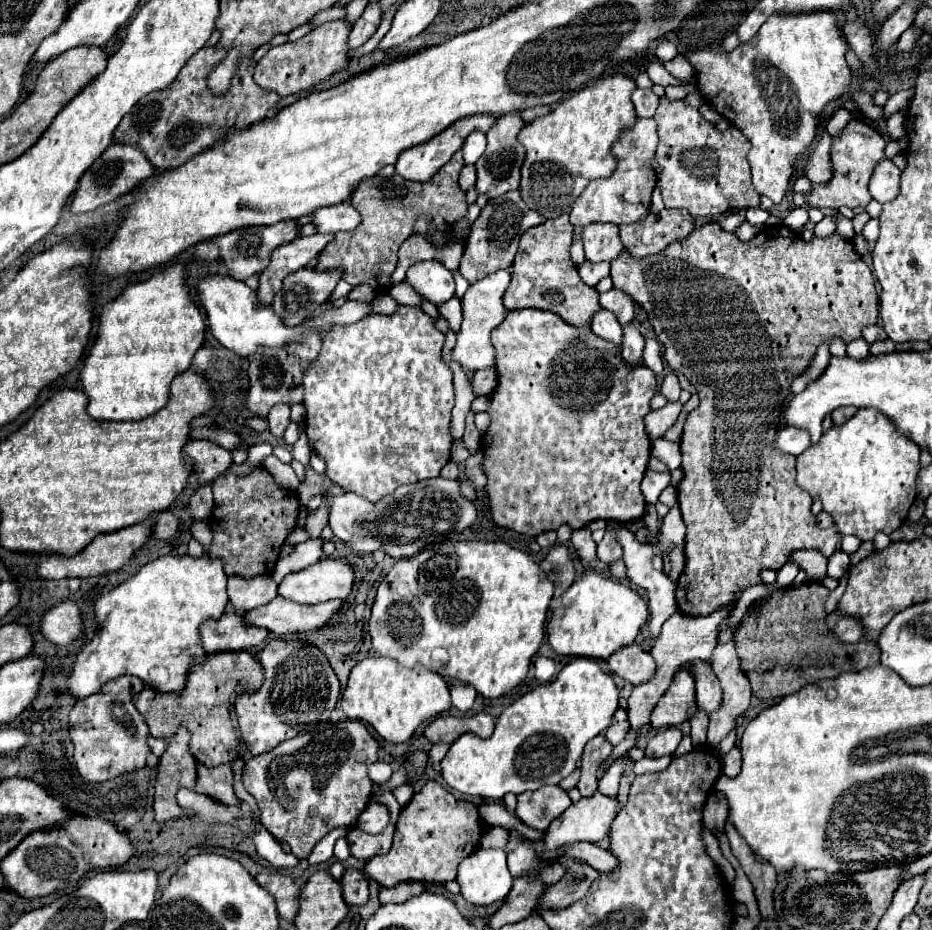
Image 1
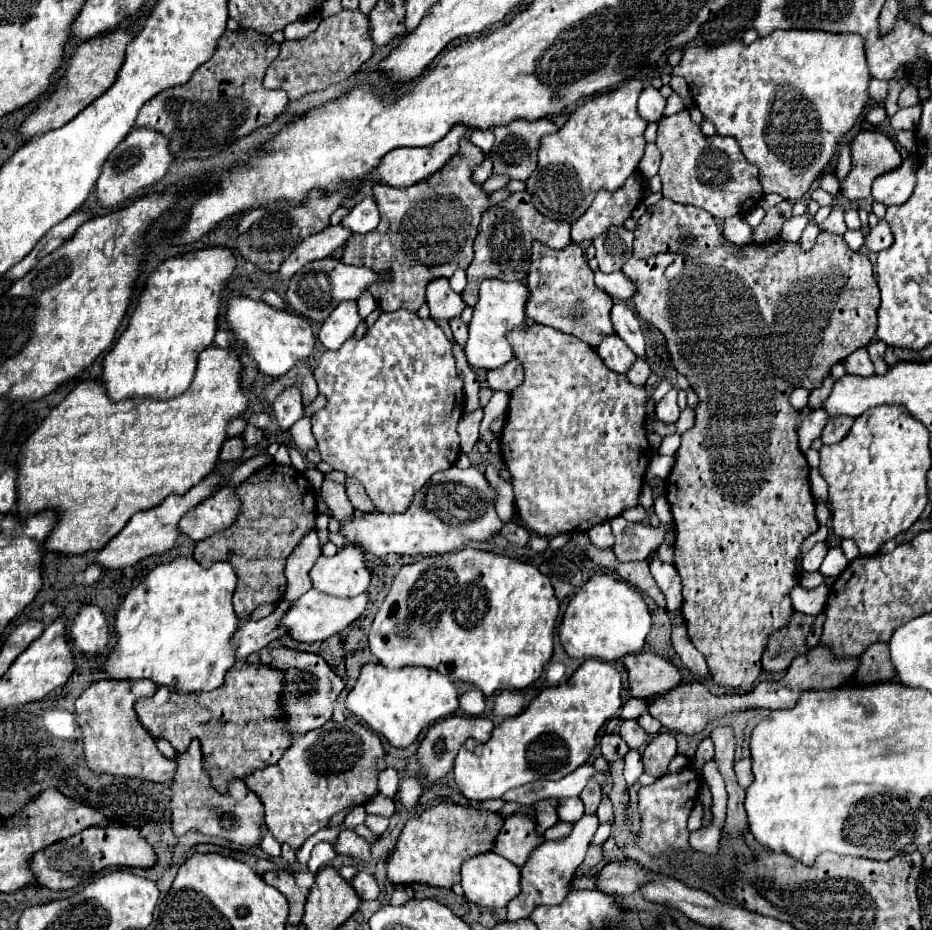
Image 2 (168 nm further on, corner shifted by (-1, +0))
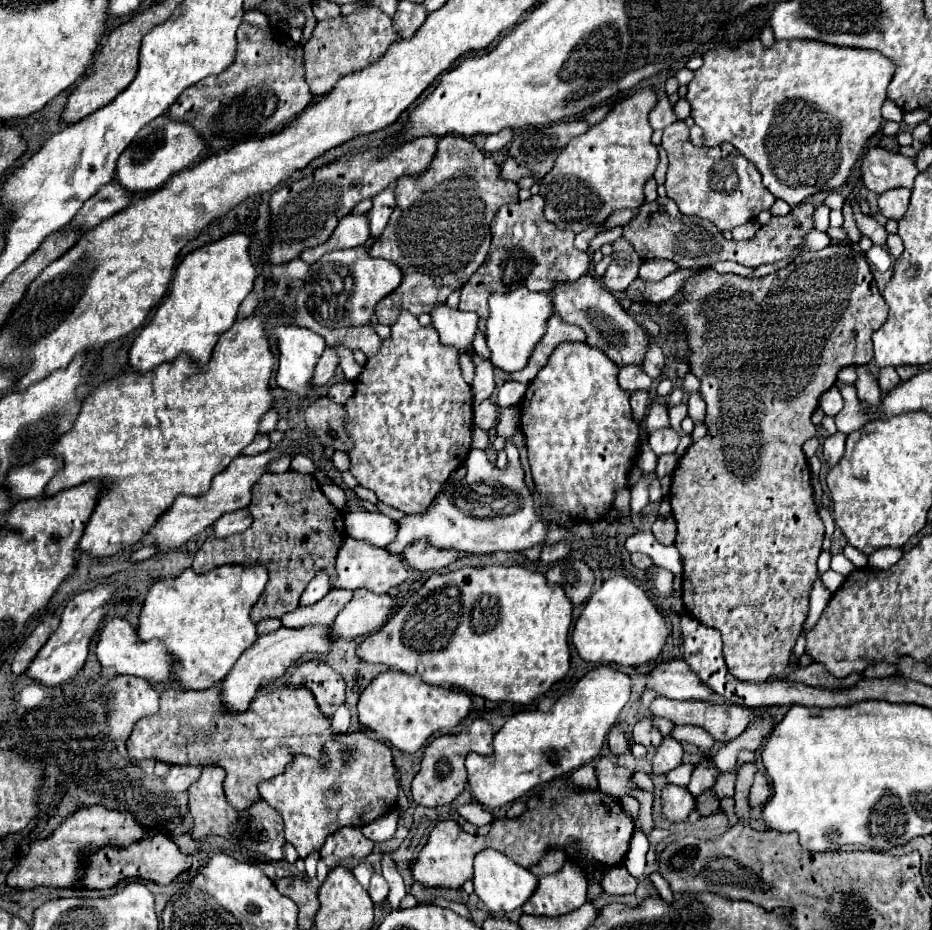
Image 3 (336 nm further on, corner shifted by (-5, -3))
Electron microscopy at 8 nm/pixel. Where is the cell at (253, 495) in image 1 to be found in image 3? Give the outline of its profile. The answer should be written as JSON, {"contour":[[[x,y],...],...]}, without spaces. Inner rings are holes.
{"contour":[[[294,470],[284,474],[264,474],[254,486],[252,502],[248,508],[254,516],[252,526],[242,534],[234,534],[222,540],[208,538],[196,552],[192,568],[194,572],[210,572],[224,564],[266,566],[270,580],[250,610],[250,618],[254,622],[268,616],[280,618],[298,606],[304,588],[318,570],[326,568],[332,576],[336,552],[346,536],[344,514],[326,500],[316,478],[312,480],[310,474],[300,474]],[[266,534],[268,538],[264,538]]]}

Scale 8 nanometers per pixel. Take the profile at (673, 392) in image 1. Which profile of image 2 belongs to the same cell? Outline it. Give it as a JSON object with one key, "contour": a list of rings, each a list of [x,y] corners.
{"contour":[[[674,387],[672,391],[668,391],[662,401],[656,405],[656,417],[664,423],[676,423],[678,421],[678,415],[680,415],[680,409],[678,409],[678,403],[676,403],[676,395],[678,395],[678,389]]]}

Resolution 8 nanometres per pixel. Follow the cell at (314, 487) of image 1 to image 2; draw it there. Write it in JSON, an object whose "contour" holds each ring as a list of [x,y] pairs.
{"contour":[[[350,477],[350,479],[346,481],[346,493],[348,493],[354,509],[360,509],[360,511],[364,511],[364,513],[368,513],[368,511],[370,511],[370,513],[372,513],[372,511],[378,511],[378,509],[374,507],[374,503],[368,499],[368,495],[366,495],[364,487],[358,483],[358,479]]]}

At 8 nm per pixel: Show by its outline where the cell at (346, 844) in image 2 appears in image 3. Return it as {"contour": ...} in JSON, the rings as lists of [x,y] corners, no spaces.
{"contour":[[[346,826],[326,838],[326,842],[320,850],[320,856],[326,860],[328,868],[332,868],[334,864],[362,860],[364,856],[368,856],[372,852],[372,848],[374,848],[374,842],[368,840],[360,832],[360,828]]]}

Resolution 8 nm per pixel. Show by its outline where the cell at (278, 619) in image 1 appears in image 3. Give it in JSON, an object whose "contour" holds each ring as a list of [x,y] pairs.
{"contour":[[[354,590],[352,600],[338,612],[330,632],[336,638],[358,638],[380,630],[394,608],[388,594],[372,594],[368,590]]]}

